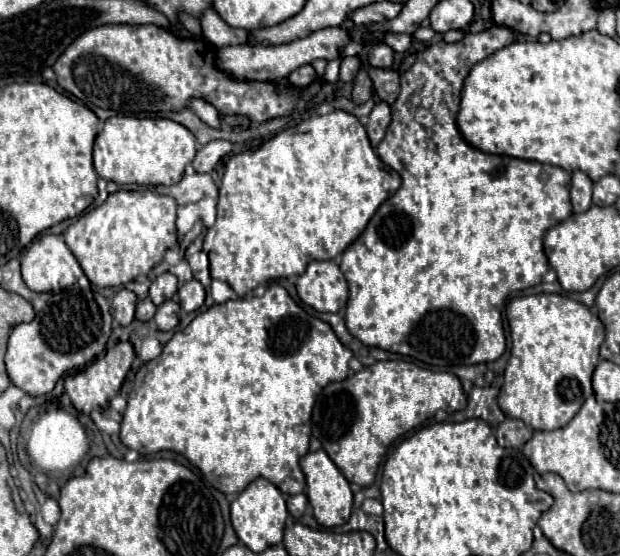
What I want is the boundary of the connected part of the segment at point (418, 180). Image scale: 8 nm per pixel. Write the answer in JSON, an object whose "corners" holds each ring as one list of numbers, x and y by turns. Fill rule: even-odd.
{"corners":[[493,25,481,33,467,33,463,37,463,41,459,41,459,43,437,41,435,45,429,45,423,53,417,53,417,61,405,73,401,73,401,93,399,93,397,101,391,105,393,121,389,125,385,139,377,147,377,155,381,157,381,161,401,175,401,187,387,201,381,203,377,213,367,223,365,231,345,249,345,253,341,257,341,271,345,273,345,279,349,283,349,301,347,301,345,323,347,323,349,333,353,337,357,337,359,341,363,341,365,345,373,345,373,347,381,347,385,351,413,357,429,367,455,367,455,365,475,365,475,363,495,361,505,351,505,331,501,325,501,309,503,309,505,297,513,291,521,291,525,287,533,287,533,285,541,283,543,275,549,271,549,261,543,253,543,237,549,231,549,227,555,227,557,223,561,223,563,219,567,219,571,215,571,197,569,197,571,175,561,167,553,167,553,165,545,165,545,163,521,161,521,159,513,159,513,157,483,153,483,151,471,147,463,139,463,135,457,127,461,89,463,89,463,79,467,77,469,67,483,61,487,55,495,53,497,49,503,49,503,47,515,43,517,37,519,37,517,31,513,31,505,25],[433,77,439,77,445,87,437,89,437,87,433,87,433,83,425,87,427,79,433,79],[413,95,419,95,419,99,421,99,421,103,417,107,411,105]]}

